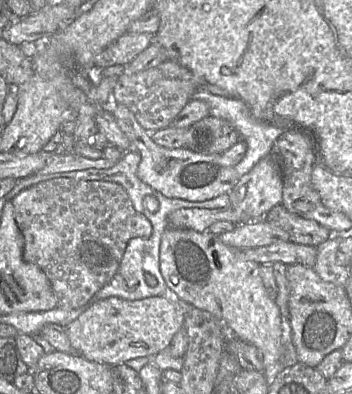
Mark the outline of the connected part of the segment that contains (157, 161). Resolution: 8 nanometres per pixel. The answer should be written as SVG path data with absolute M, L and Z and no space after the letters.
M112 103L110 111L114 115L119 128L130 141L131 150L141 155L138 165L138 178L150 187L169 198L188 201L204 201L227 193L239 180L236 178L235 166L225 166L222 154L200 154L188 148L166 148L156 144L136 120L134 114L124 105Z

